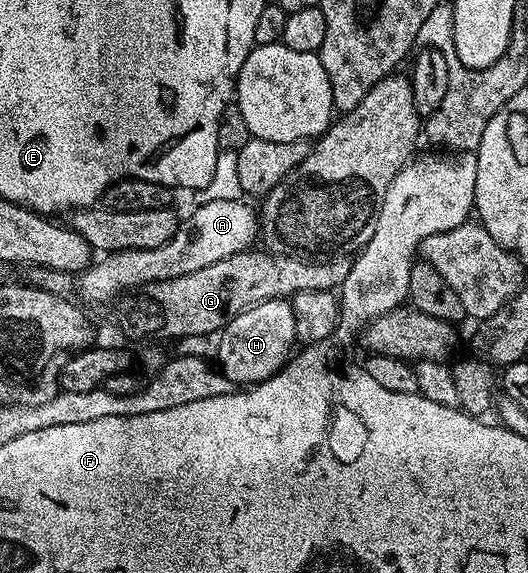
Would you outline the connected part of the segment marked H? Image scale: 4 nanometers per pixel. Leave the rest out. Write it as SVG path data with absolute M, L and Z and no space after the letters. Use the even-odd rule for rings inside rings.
M273 298L240 312L240 316L236 316L220 331L218 340L217 365L221 374L234 382L235 387L253 388L259 382L267 382L269 378L273 378L290 361L296 346L296 316L292 316L292 308L287 299Z

